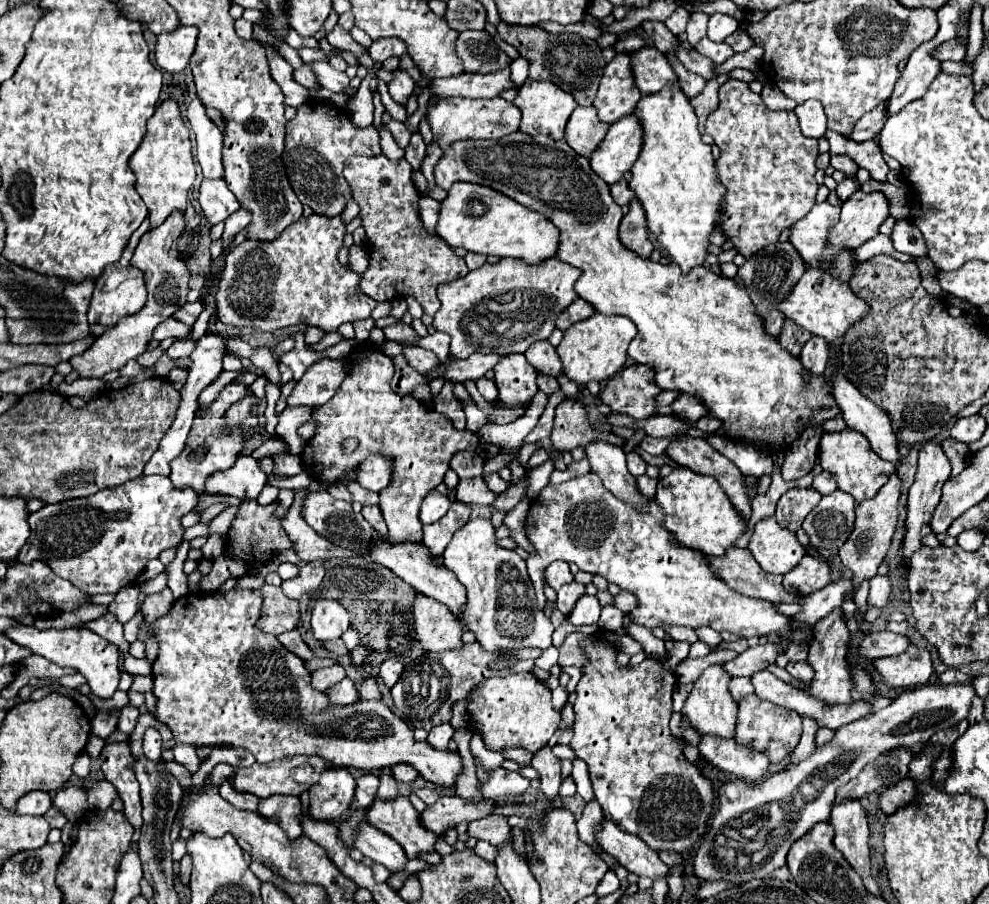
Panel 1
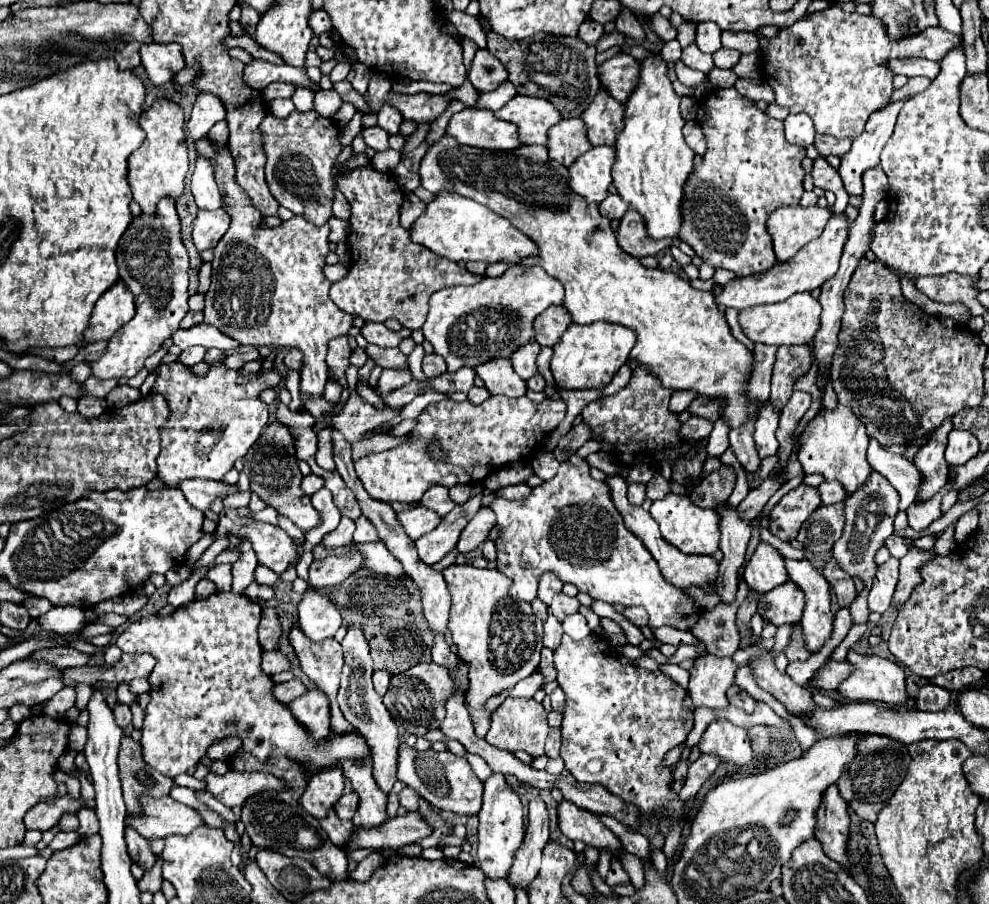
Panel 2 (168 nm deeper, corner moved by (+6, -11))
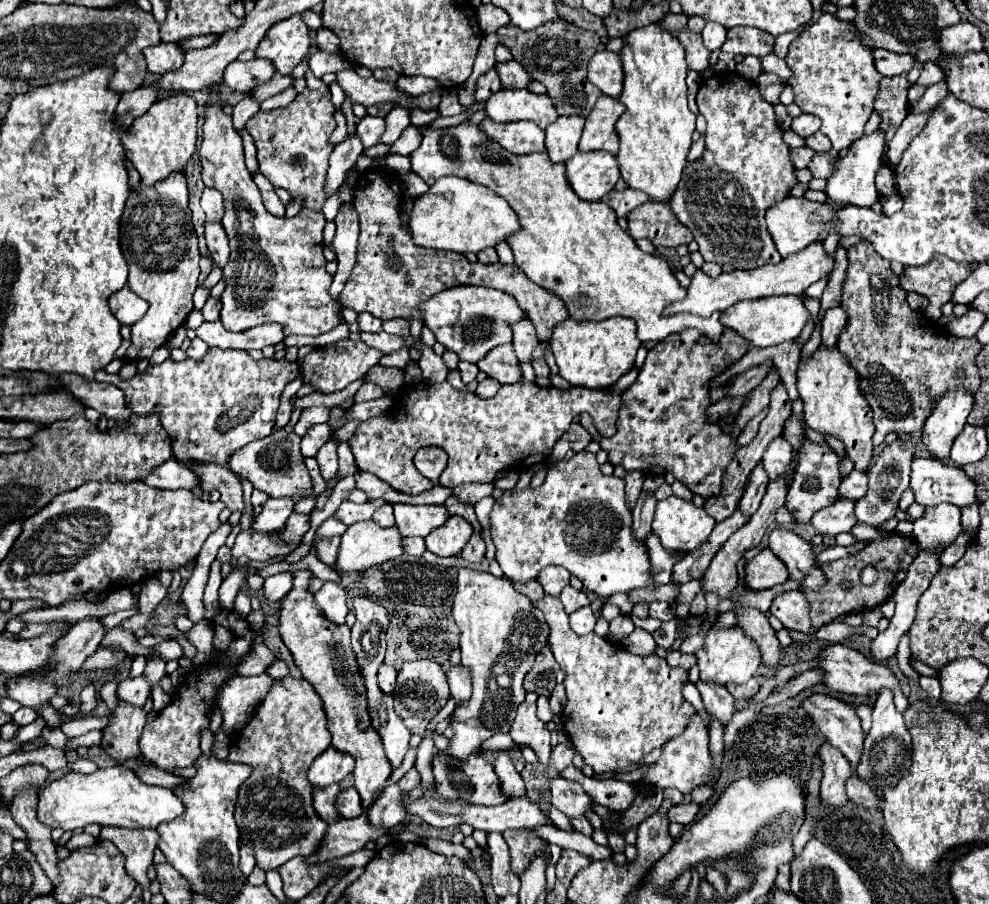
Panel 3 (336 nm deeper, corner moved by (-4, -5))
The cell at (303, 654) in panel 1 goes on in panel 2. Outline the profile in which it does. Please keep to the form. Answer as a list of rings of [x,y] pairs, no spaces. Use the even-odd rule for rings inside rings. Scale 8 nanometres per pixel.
[[[279,650],[263,652],[263,672],[265,674],[279,674],[287,670],[291,670],[291,662],[285,654],[281,654]]]

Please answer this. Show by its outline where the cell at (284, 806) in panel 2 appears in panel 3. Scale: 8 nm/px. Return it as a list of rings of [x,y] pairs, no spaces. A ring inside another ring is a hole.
[[[279,678],[271,686],[271,692],[267,692],[263,704],[255,710],[255,716],[243,726],[231,740],[229,748],[229,762],[241,762],[251,766],[251,776],[241,784],[237,794],[237,806],[235,806],[235,822],[241,832],[239,842],[253,846],[255,864],[263,868],[263,872],[277,870],[281,864],[295,856],[309,856],[313,854],[321,838],[327,830],[327,824],[315,816],[313,810],[313,796],[311,796],[311,784],[307,780],[307,770],[311,762],[331,746],[331,734],[327,732],[327,718],[323,712],[323,702],[317,696],[317,692],[299,678]]]

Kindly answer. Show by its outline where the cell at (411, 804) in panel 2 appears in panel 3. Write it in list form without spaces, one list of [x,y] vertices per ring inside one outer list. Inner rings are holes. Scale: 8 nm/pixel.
[[[413,768],[413,770],[409,770],[401,780],[399,780],[399,788],[401,790],[405,790],[405,792],[409,792],[409,790],[413,790],[413,788],[417,788],[421,784],[421,776],[419,776],[419,772]]]

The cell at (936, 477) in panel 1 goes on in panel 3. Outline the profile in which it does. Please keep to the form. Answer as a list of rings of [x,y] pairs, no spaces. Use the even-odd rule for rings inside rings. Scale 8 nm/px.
[[[959,384],[959,388],[947,390],[937,400],[933,414],[927,418],[923,428],[923,442],[931,454],[945,458],[955,436],[963,430],[969,412],[973,410],[973,394]]]

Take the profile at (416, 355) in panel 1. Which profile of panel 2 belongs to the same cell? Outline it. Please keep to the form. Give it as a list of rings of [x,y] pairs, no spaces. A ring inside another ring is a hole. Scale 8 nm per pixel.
[[[369,344],[365,350],[383,368],[395,368],[395,370],[409,368],[407,356],[399,348],[377,348],[377,346]]]

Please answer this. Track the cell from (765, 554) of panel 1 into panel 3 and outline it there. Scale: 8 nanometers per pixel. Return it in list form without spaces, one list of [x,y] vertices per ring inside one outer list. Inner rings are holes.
[[[765,548],[745,564],[743,584],[745,588],[749,586],[749,590],[765,590],[785,582],[787,578],[789,574],[785,564],[779,562],[779,558],[769,548]]]

